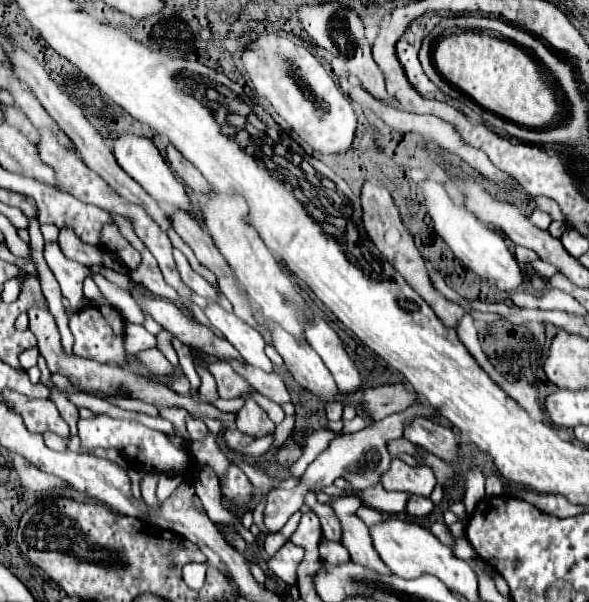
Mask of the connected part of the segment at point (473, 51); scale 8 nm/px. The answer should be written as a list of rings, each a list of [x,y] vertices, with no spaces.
[[[477,31],[445,35],[437,41],[435,65],[451,85],[461,89],[483,109],[517,125],[533,129],[545,127],[562,113],[556,89],[549,85],[538,62],[525,49],[511,41]]]

